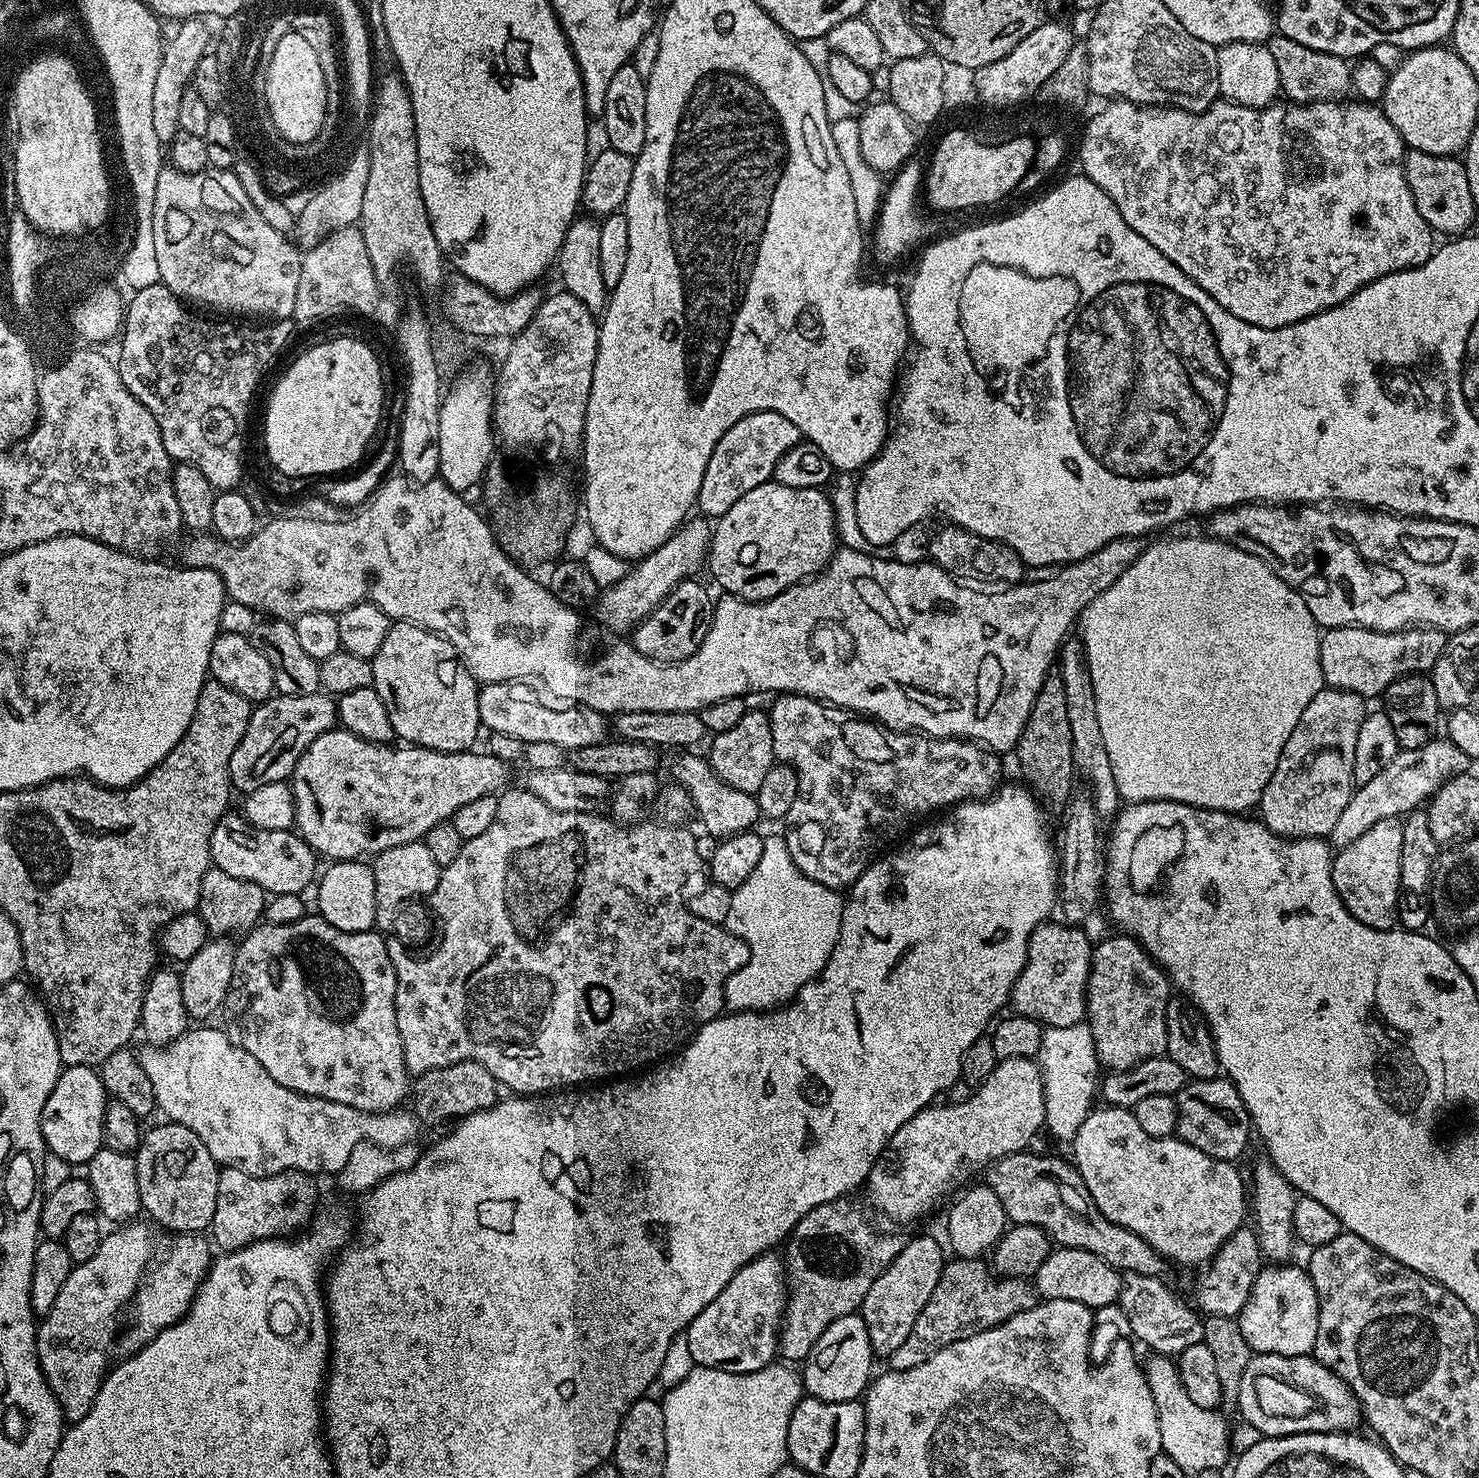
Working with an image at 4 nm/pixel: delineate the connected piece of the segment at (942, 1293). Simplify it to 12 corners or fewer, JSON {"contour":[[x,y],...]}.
{"contour":[[945,1263],[910,1338],[890,1358],[910,1370],[938,1350],[1030,1310],[1024,1278]]}

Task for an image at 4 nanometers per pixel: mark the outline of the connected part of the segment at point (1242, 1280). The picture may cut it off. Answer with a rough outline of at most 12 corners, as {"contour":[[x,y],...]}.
{"contour":[[1234,1230],[1197,1278],[1195,1307],[1239,1317],[1262,1255],[1255,1231]]}

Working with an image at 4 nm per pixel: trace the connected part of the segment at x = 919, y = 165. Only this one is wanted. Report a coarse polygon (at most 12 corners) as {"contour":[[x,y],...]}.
{"contour":[[923,161],[887,185],[870,236],[884,268],[959,229],[957,217],[919,208]]}

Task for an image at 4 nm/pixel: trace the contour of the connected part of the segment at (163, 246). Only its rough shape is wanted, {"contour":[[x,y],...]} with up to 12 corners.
{"contour":[[164,166],[159,283],[292,316],[301,249],[231,171]]}

